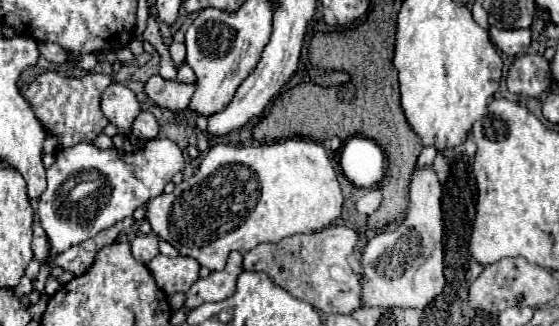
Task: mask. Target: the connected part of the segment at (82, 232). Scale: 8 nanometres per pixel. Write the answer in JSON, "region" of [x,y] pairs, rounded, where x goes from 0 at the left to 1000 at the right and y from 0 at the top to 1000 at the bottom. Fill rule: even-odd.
{"region":[[[284,423],[267,429],[242,472],[224,466],[220,485],[213,479],[209,454],[174,460],[159,436],[106,460],[98,503],[84,515],[84,583],[73,595],[66,644],[77,706],[88,730],[88,779],[81,810],[91,810],[131,748],[152,742],[206,681],[238,663],[249,632],[292,589],[295,558],[306,552],[313,528],[327,521],[327,497],[331,491],[320,448],[306,429]],[[148,552],[166,558],[166,577],[174,583],[141,620],[127,620],[123,589],[138,571],[138,558]]]}

